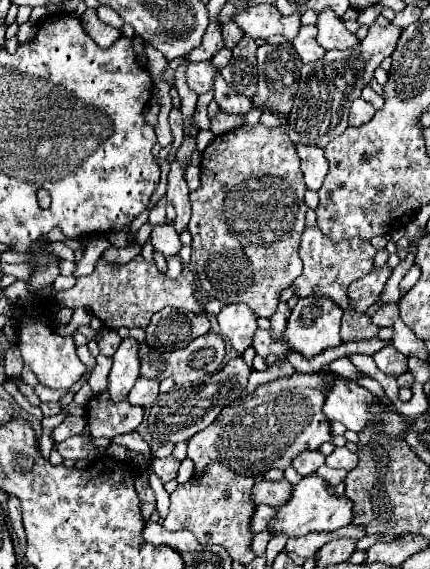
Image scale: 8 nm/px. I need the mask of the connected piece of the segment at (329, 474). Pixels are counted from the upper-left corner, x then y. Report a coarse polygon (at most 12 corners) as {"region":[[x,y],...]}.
{"region":[[321,466],[317,476],[325,478],[331,486],[345,480],[347,470]]}

